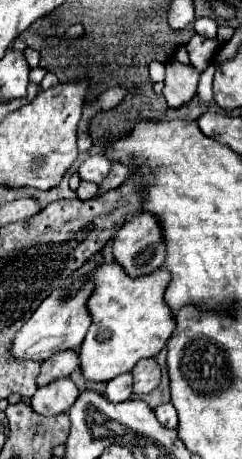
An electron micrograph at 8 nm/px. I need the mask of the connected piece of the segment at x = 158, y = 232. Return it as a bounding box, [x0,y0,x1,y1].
[112,211,166,277]

